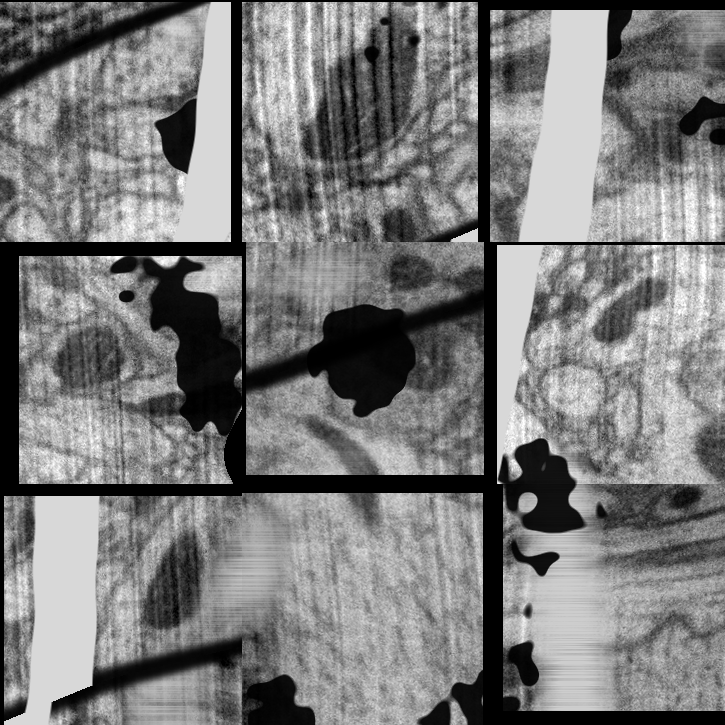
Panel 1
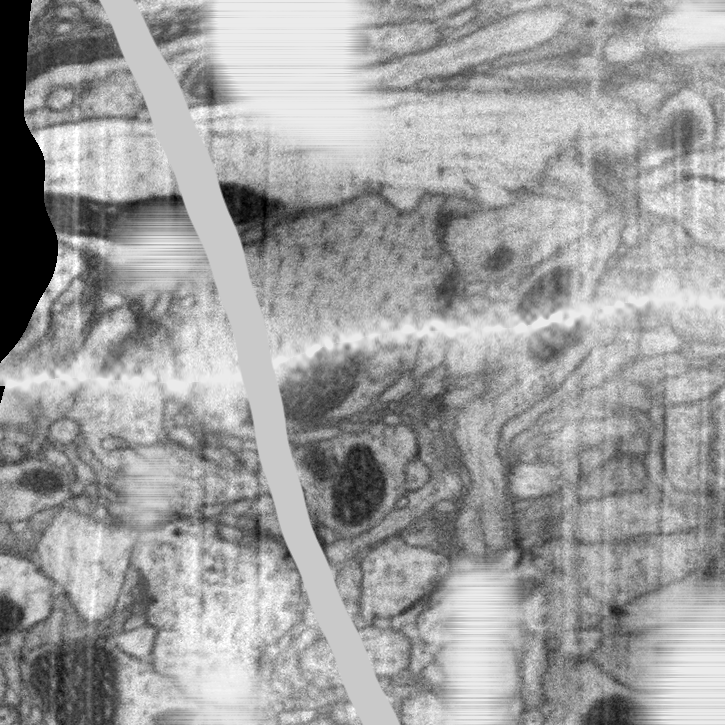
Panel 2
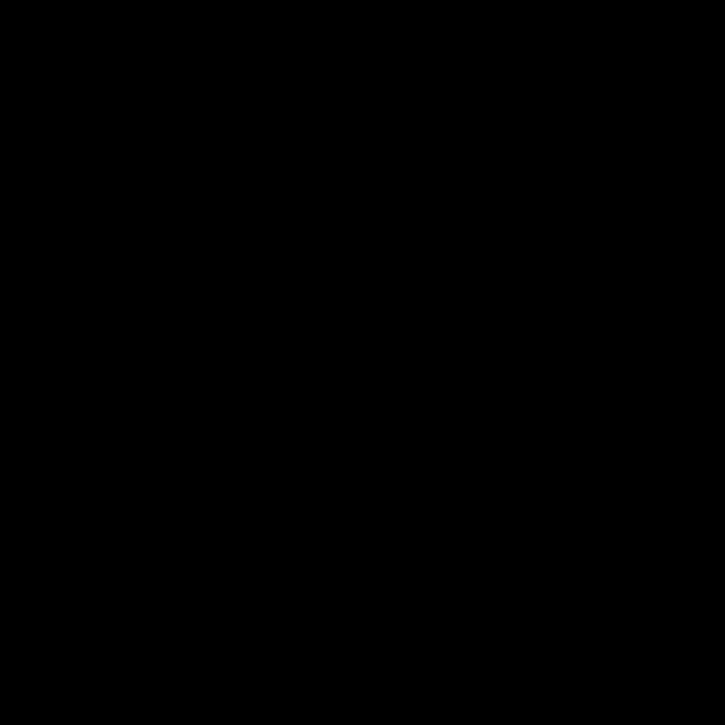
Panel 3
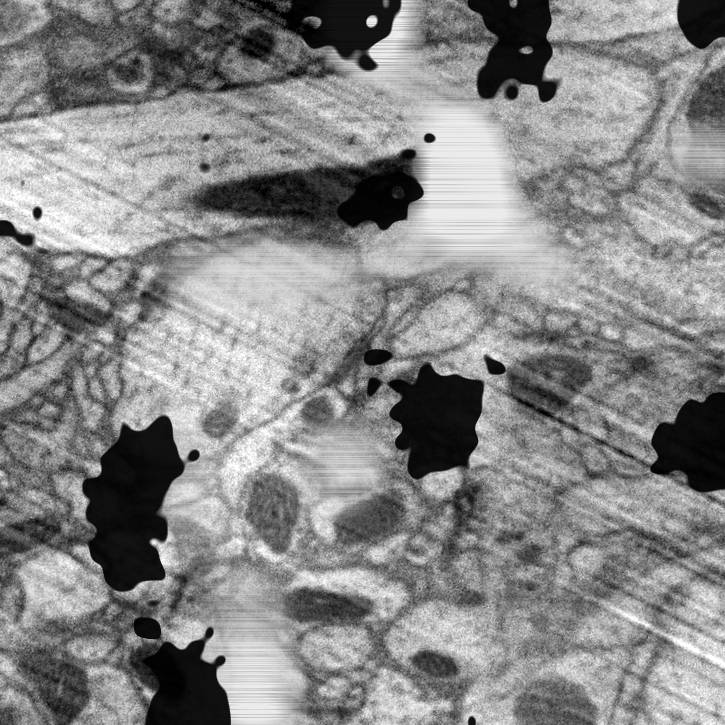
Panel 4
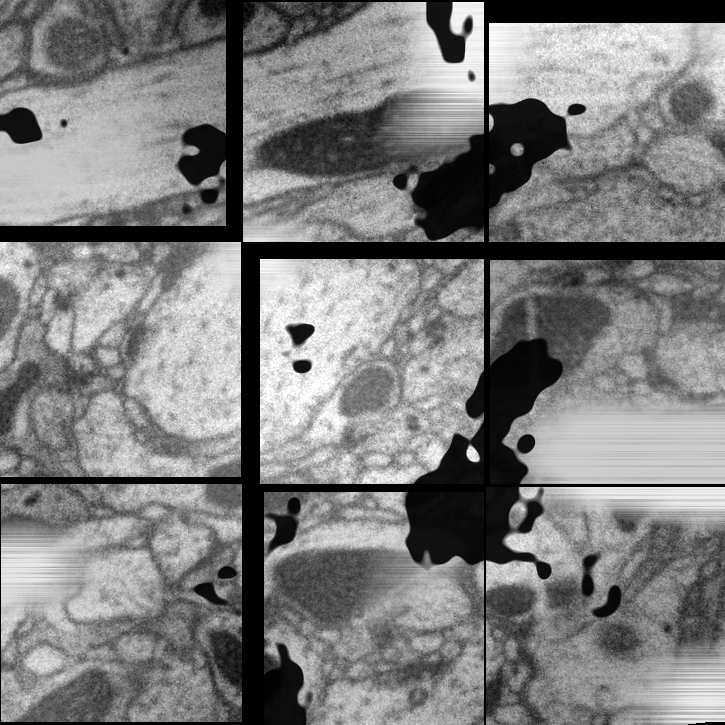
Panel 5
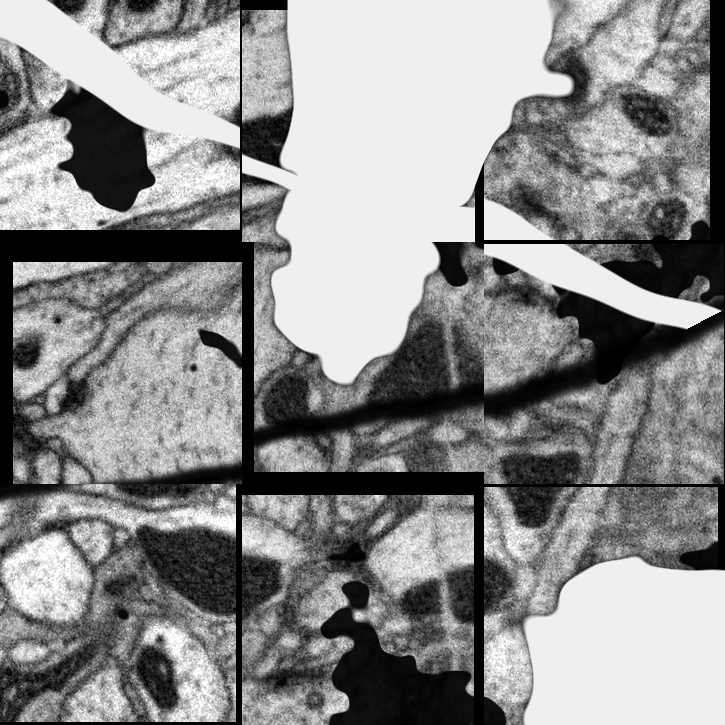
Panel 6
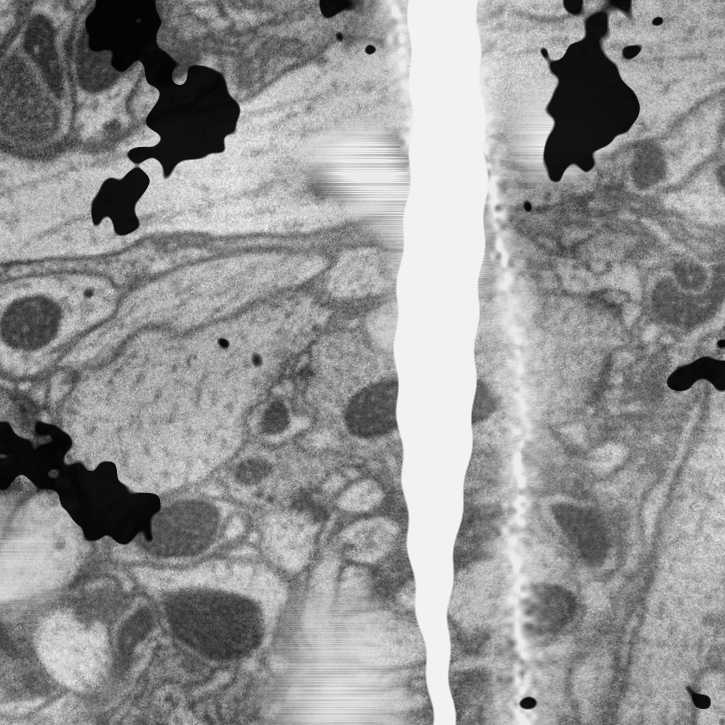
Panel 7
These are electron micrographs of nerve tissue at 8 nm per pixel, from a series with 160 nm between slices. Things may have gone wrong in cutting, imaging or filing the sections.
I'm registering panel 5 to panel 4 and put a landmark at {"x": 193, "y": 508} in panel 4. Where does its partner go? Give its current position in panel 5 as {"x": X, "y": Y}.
{"x": 230, "y": 468}

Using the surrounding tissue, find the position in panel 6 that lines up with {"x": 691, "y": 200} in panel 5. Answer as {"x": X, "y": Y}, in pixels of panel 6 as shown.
{"x": 593, "y": 159}

